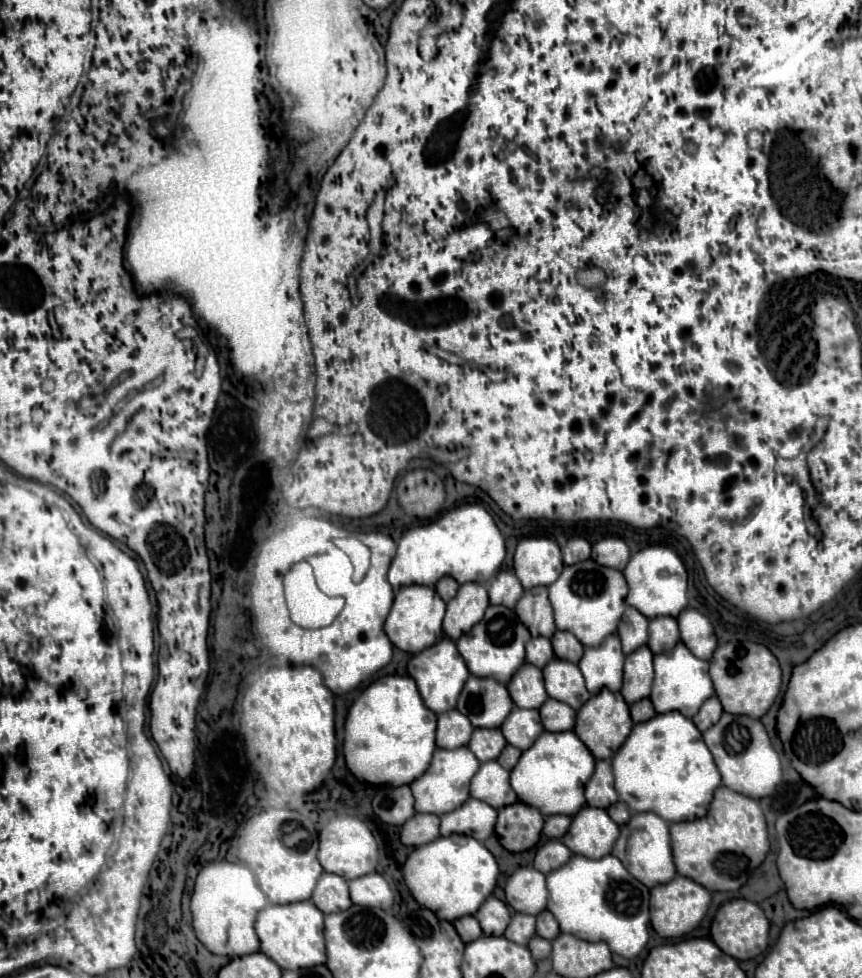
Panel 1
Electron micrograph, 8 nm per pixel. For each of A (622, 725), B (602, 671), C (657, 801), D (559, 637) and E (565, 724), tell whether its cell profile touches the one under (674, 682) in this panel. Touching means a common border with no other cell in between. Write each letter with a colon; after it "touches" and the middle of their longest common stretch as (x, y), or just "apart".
A: apart
B: apart
C: touches (677, 712)
D: apart
E: apart

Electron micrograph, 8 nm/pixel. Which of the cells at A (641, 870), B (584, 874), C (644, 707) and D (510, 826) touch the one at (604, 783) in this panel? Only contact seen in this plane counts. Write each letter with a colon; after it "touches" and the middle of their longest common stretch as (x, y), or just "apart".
A: apart
B: apart
C: apart
D: apart

